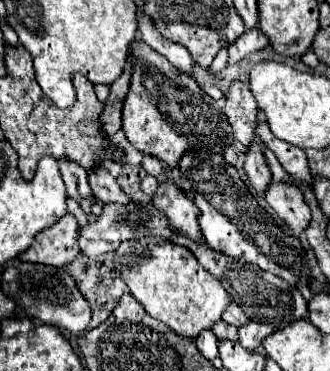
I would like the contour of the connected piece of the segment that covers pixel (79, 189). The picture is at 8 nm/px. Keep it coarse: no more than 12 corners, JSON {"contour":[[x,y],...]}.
{"contour":[[59,158],[67,196],[89,214],[93,194],[87,170],[69,158]]}

